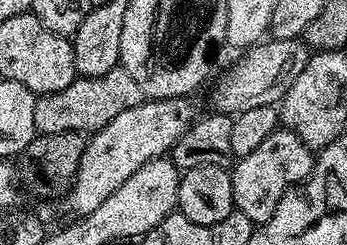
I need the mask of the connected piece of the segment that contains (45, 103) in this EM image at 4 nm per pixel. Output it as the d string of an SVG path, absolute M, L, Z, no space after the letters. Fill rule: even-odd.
M117 66L101 77L76 77L65 89L38 96L33 109L33 121L36 132L40 135L70 131L94 133L109 125L113 117L125 113L125 109L133 109L144 102L144 99L137 81L133 81L133 77L129 77L129 73L122 66Z

